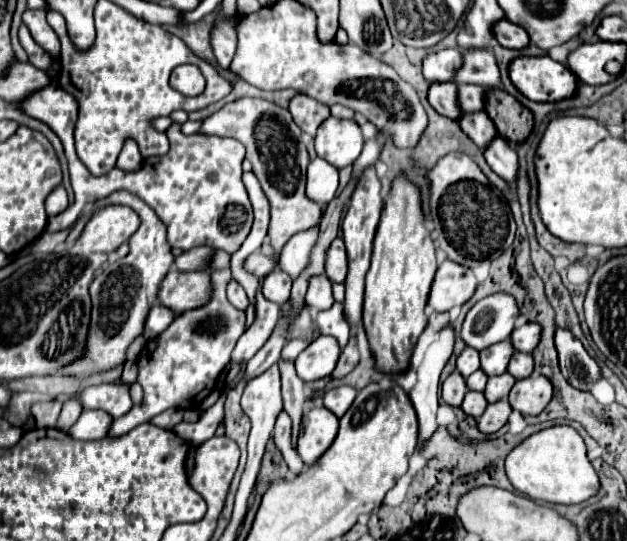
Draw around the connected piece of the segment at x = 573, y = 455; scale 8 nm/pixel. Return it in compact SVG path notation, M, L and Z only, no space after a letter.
M556 425L530 435L506 457L506 473L514 489L534 501L548 503L584 503L600 489L598 473L586 457L584 439L568 425Z

